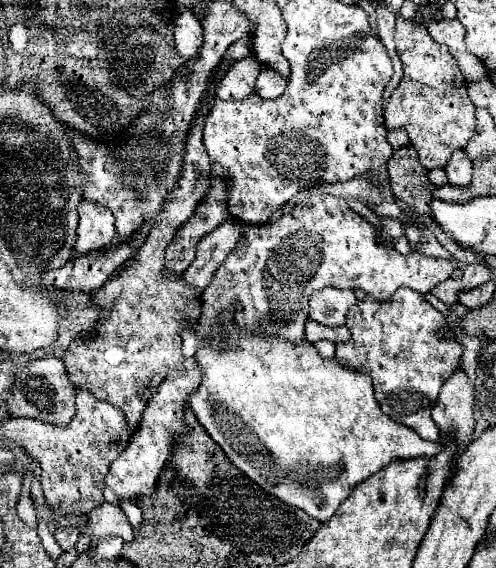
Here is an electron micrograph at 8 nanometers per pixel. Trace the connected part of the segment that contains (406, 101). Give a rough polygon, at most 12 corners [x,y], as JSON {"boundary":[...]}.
{"boundary":[[398,18],[404,78],[386,128],[426,170],[474,134],[474,104],[448,46]]}

